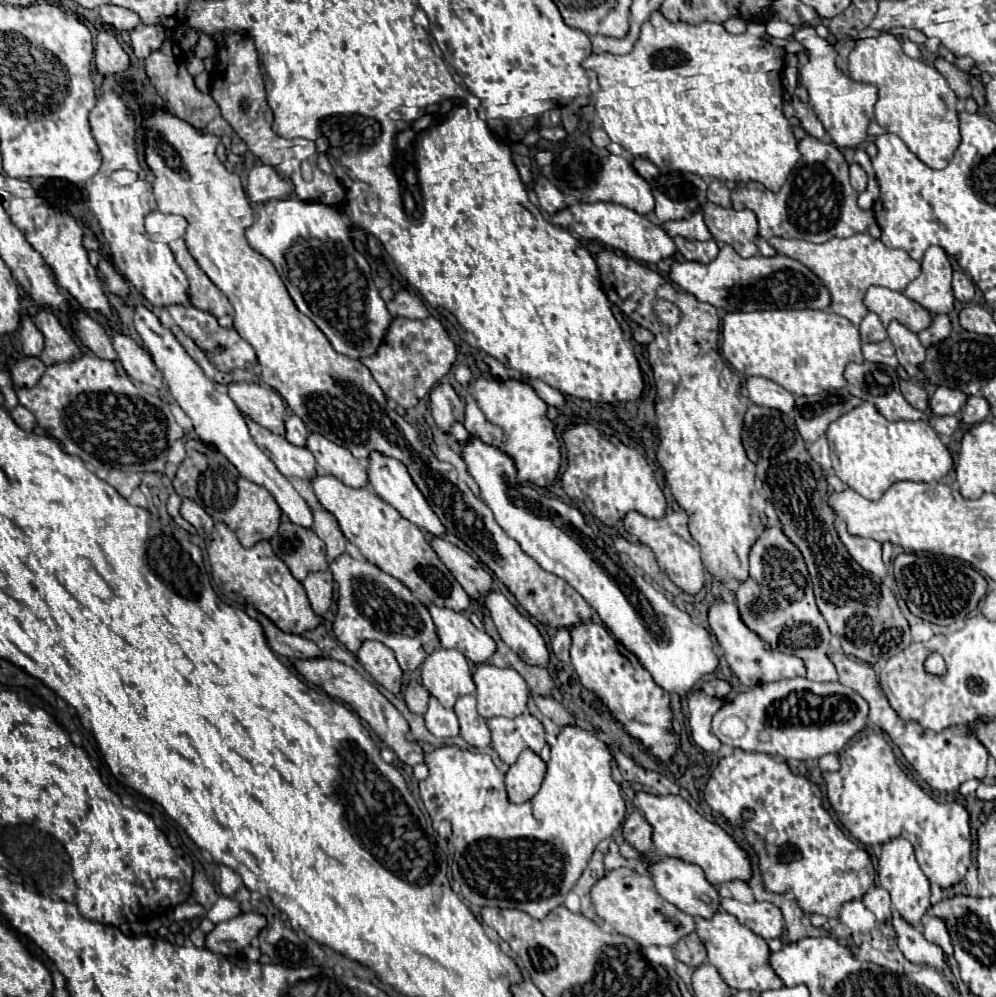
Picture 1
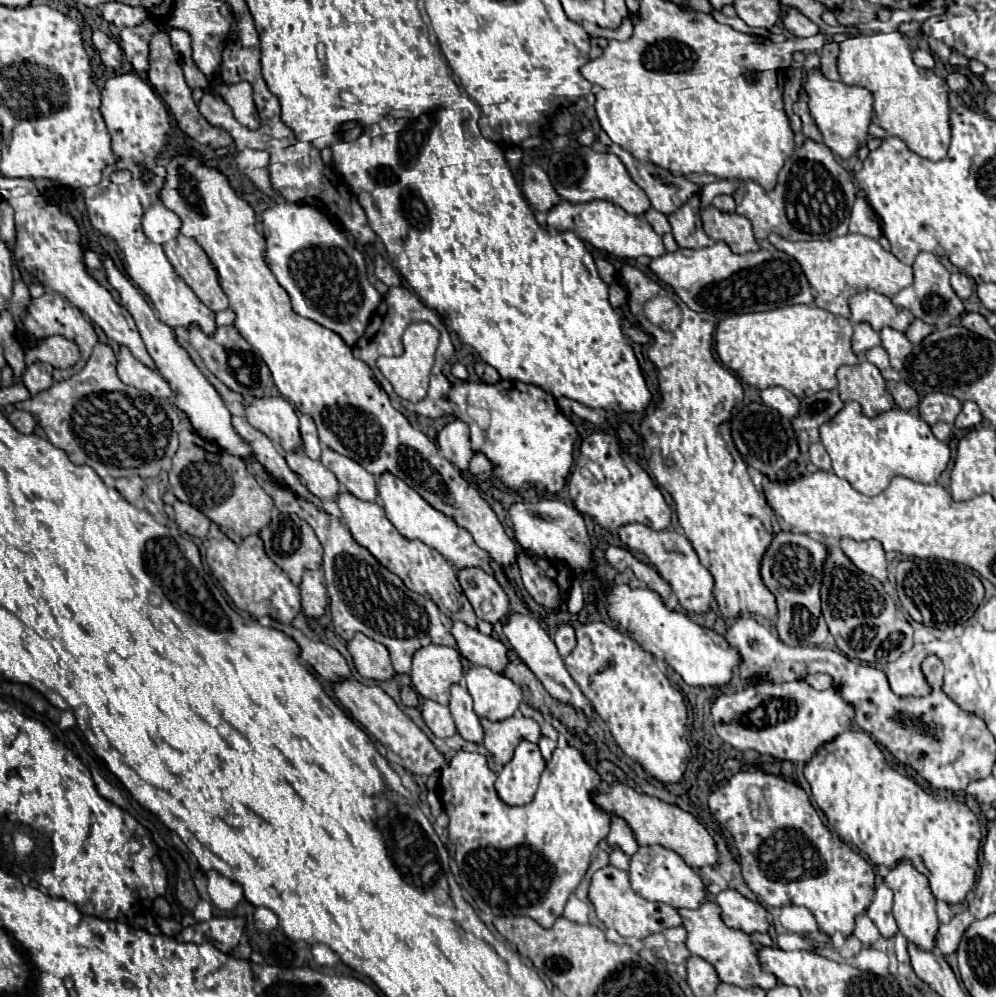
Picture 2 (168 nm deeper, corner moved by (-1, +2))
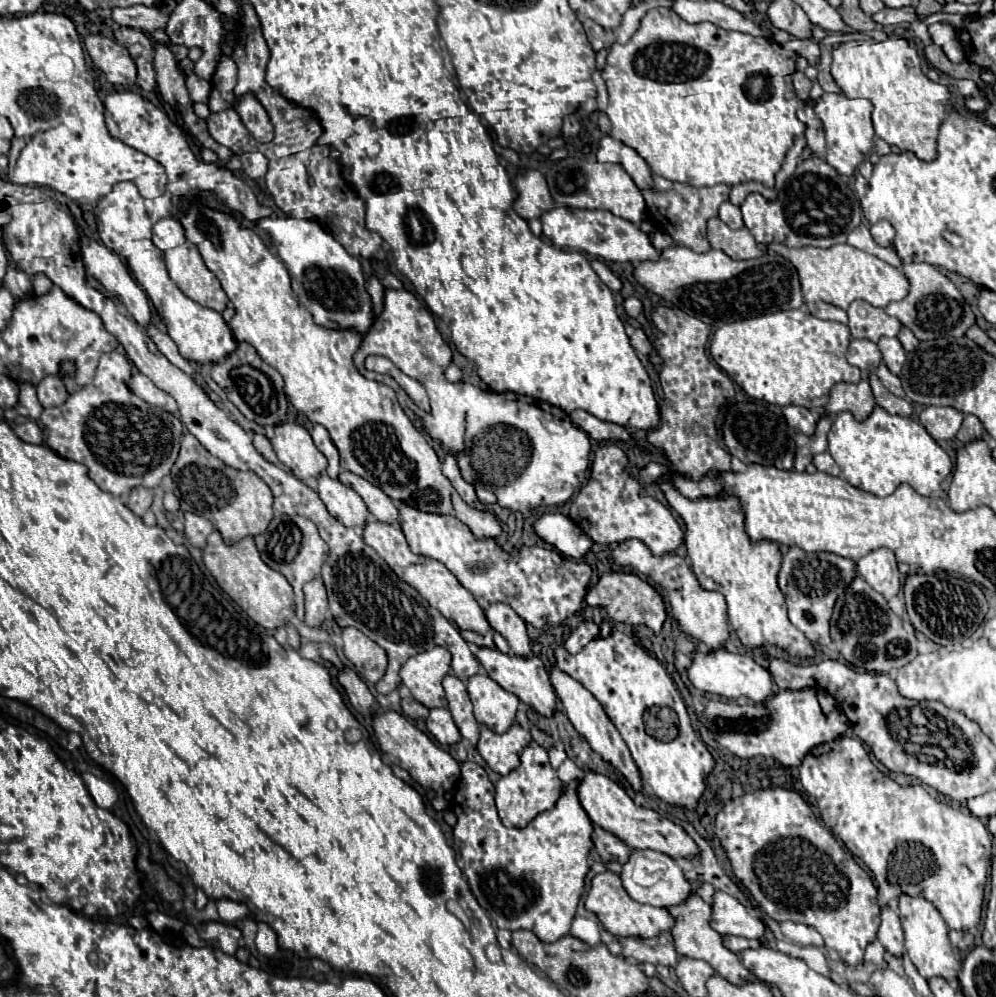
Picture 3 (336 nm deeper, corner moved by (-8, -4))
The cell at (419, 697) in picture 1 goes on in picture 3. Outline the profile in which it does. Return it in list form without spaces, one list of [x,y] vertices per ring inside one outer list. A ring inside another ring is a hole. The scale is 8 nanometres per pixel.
[[[403,696],[401,708],[403,708],[403,716],[413,718],[413,720],[417,720],[417,718],[427,718],[427,714],[429,714],[429,708],[425,708],[425,706],[423,706],[421,702],[417,702],[413,696]]]

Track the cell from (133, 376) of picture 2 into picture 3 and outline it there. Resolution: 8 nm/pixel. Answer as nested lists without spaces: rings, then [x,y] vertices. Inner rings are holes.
[[[135,372],[135,374],[131,376],[131,380],[129,380],[129,388],[131,388],[139,398],[143,398],[147,404],[153,404],[153,406],[157,406],[157,408],[163,408],[163,410],[167,410],[167,412],[171,412],[171,414],[177,412],[177,402],[173,400],[173,396],[167,394],[167,392],[163,392],[163,390],[159,390],[145,374]]]

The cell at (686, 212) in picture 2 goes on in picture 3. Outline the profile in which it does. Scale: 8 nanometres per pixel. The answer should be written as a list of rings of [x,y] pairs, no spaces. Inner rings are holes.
[[[677,182],[671,190],[667,192],[657,192],[657,190],[643,190],[645,202],[647,202],[647,212],[653,224],[667,232],[677,244],[691,248],[693,252],[709,252],[711,244],[707,242],[707,220],[717,216],[719,204],[729,198],[729,186],[717,184],[717,186],[705,186],[705,188],[695,188],[689,184]]]

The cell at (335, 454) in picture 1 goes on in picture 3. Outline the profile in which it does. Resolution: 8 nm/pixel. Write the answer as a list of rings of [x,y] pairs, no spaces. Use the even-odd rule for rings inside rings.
[[[341,470],[339,480],[345,486],[353,488],[363,498],[363,502],[367,504],[371,516],[375,516],[381,522],[389,522],[389,524],[397,522],[397,518],[399,518],[397,508],[395,508],[393,500],[381,488],[373,486],[371,482],[367,482],[365,478],[361,478],[361,476],[357,476],[357,474],[349,472],[349,470]]]

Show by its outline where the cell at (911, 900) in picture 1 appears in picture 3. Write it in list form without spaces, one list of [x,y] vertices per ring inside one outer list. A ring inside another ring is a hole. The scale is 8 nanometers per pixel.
[[[901,894],[901,898],[899,898],[899,918],[901,918],[903,932],[905,932],[905,950],[911,958],[911,962],[917,966],[919,974],[923,978],[943,976],[947,980],[957,976],[961,962],[957,958],[957,952],[951,948],[951,942],[949,942],[949,936],[947,936],[949,928],[945,926],[945,920],[941,918],[939,910],[931,902],[925,902],[925,898],[921,898],[921,896]]]

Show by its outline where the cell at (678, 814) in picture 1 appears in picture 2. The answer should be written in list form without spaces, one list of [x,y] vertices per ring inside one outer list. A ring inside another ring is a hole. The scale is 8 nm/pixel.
[[[610,784],[606,788],[596,788],[592,792],[592,802],[596,804],[596,808],[600,808],[604,812],[612,812],[612,814],[620,816],[622,820],[626,820],[626,824],[632,828],[632,834],[640,846],[660,844],[668,850],[674,850],[692,868],[714,866],[718,860],[716,846],[714,846],[714,840],[710,838],[710,834],[704,830],[704,826],[692,814],[684,812],[678,806],[666,804],[666,802],[646,796],[646,794],[638,794],[630,786],[624,786],[624,784]]]

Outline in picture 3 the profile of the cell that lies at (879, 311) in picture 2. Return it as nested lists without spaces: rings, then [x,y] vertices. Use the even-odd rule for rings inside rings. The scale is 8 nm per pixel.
[[[855,300],[847,308],[851,338],[869,338],[879,342],[881,336],[897,336],[901,330],[901,322],[883,308],[875,308],[865,300]]]

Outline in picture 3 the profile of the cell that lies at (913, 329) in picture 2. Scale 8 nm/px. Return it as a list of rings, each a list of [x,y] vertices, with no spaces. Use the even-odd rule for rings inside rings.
[[[903,326],[903,328],[901,328],[901,332],[899,332],[899,336],[897,336],[897,338],[901,340],[901,344],[903,344],[903,348],[905,348],[907,352],[911,352],[911,350],[915,350],[915,348],[919,346],[917,336],[915,336],[907,326]]]

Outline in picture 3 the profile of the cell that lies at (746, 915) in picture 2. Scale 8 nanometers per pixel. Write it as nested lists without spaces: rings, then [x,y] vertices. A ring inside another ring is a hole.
[[[715,892],[713,896],[713,918],[711,926],[719,934],[743,936],[743,938],[761,938],[765,934],[765,924],[751,916],[749,910],[731,894]]]

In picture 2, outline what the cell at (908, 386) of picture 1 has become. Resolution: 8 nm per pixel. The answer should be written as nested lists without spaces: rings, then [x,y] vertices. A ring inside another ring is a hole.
[[[886,382],[886,390],[894,398],[894,404],[902,410],[910,410],[918,406],[918,394],[906,382]]]

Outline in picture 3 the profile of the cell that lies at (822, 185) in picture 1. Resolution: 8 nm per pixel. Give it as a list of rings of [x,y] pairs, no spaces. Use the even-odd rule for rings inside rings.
[[[815,154],[797,164],[797,170],[787,180],[777,200],[767,200],[761,194],[749,194],[741,204],[741,212],[745,226],[759,244],[779,242],[789,248],[829,248],[833,244],[847,242],[847,236],[861,222],[861,204],[857,202],[855,192],[843,182],[833,166]]]

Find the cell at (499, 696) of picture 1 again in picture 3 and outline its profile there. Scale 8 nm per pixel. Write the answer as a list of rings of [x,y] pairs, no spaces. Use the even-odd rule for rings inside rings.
[[[475,674],[467,682],[467,692],[473,702],[475,718],[481,724],[487,724],[497,734],[503,734],[513,726],[519,698],[503,690],[487,674]]]

